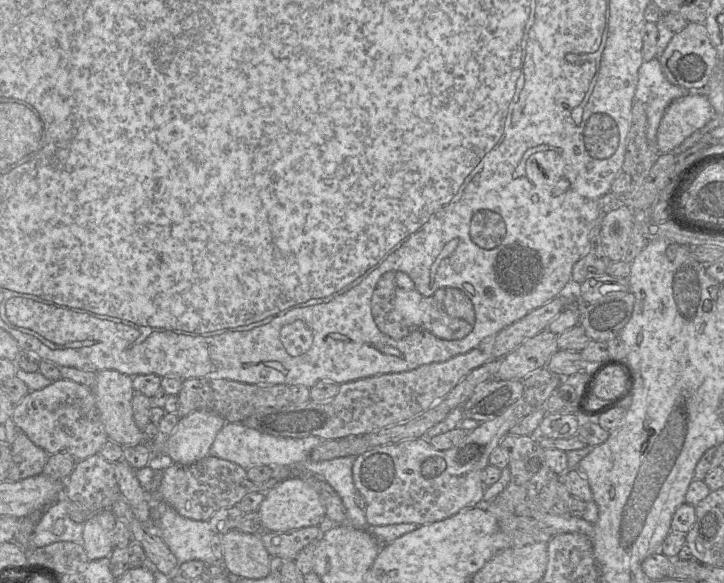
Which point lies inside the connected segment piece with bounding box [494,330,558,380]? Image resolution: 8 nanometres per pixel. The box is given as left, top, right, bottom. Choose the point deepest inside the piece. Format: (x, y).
(534, 353)

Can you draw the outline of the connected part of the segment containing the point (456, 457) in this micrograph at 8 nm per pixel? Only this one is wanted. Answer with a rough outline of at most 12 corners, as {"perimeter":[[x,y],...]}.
{"perimeter":[[560,376],[456,446],[422,437],[354,458],[368,526],[448,518],[483,499],[482,474],[511,427]]}

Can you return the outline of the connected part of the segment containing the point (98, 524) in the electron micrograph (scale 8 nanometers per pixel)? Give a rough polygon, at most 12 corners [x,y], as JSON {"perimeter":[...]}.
{"perimeter":[[110,509],[83,524],[82,545],[90,560],[109,557],[117,521]]}

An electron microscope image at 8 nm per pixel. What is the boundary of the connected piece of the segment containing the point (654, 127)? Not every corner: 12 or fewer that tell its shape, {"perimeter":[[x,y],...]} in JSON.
{"perimeter":[[658,58],[638,71],[634,99],[645,104],[647,139],[655,143],[666,108],[698,93],[671,83]]}

